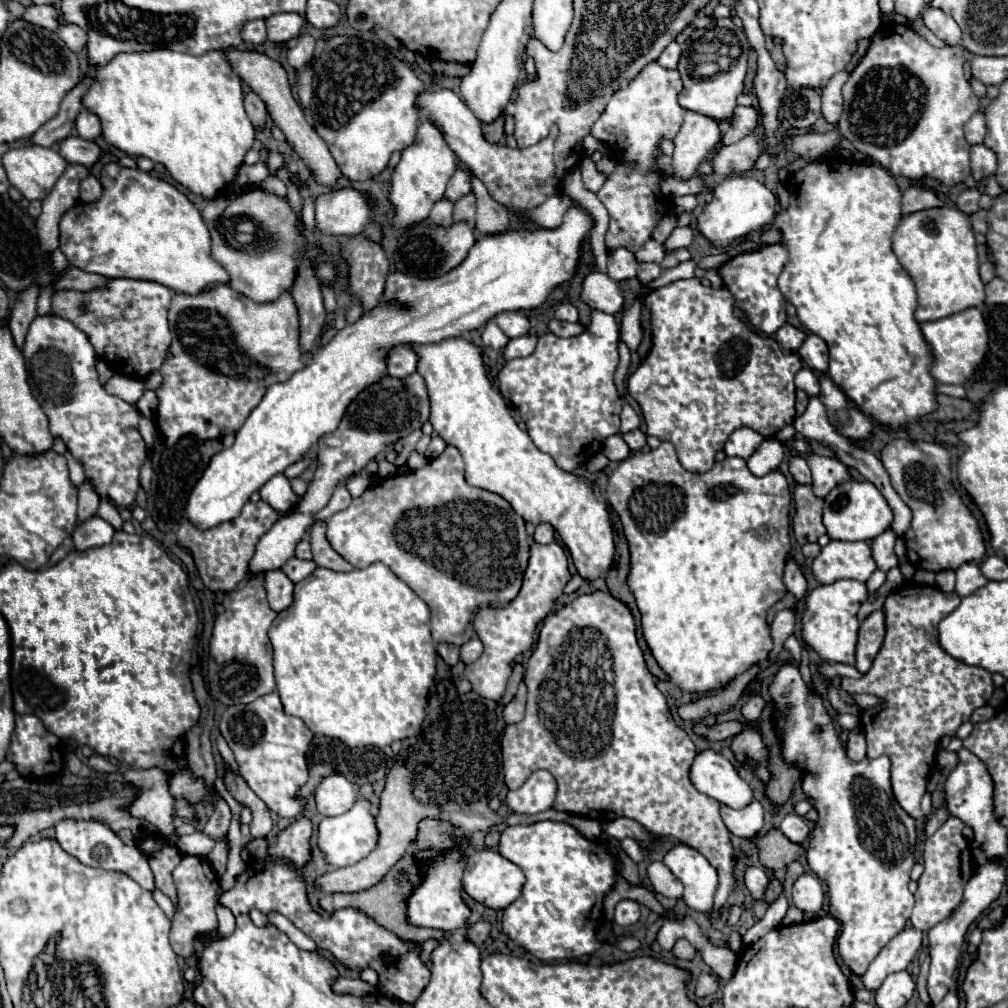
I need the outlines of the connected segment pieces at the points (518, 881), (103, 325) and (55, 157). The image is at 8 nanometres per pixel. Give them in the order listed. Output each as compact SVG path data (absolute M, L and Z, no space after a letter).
M491 848L475 850L467 856L465 864L467 866L465 866L465 874L463 874L463 888L473 900L499 910L499 908L507 908L513 900L519 898L521 888L525 884L525 876L517 864L503 858L499 852L495 852Z
M109 278L105 286L93 288L89 292L79 290L59 290L53 294L51 312L55 316L67 318L79 330L83 330L93 344L97 356L107 362L107 366L123 376L131 376L137 380L145 380L149 374L159 372L163 362L167 360L167 350L171 346L171 332L167 324L167 312L173 300L173 292L157 282L149 280L131 280L131 278Z
M41 146L9 150L1 164L5 164L9 182L27 200L43 200L67 168L67 160L59 152Z

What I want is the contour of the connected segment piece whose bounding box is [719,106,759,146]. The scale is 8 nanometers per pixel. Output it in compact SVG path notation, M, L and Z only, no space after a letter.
M737 106L735 108L735 114L731 118L731 126L729 130L721 136L721 146L727 146L727 144L733 144L737 140L741 140L743 136L751 134L755 128L757 128L757 122L759 122L759 112L753 108L753 106Z

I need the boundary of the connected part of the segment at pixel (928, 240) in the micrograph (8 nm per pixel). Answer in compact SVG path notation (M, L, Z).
M947 206L909 214L897 226L893 234L893 252L915 282L919 296L915 312L917 322L941 320L983 304L985 292L979 278L975 236L969 226L971 222L965 212Z

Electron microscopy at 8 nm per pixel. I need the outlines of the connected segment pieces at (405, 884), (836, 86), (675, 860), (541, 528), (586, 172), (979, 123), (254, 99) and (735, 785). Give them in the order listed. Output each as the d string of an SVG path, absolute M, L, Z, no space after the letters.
M403 856L387 874L385 878L363 890L363 892L355 892L355 894L331 894L325 898L325 910L327 912L333 912L333 910L341 910L341 908L355 908L355 910L361 910L363 914L367 914L369 918L373 918L379 926L387 928L389 932L393 932L397 938L405 940L405 942L413 942L413 944L423 944L425 940L429 938L441 938L441 932L437 930L431 930L431 928L413 928L411 924L405 924L405 906L403 906L403 900L407 900L409 892L419 884L419 870L417 870L417 864L413 862L411 856Z
M837 72L829 84L821 90L821 100L823 100L823 118L829 124L837 124L843 112L843 96L841 96L841 86L845 84L845 80L849 78L849 72Z
M677 844L665 854L663 862L683 882L685 904L693 910L707 912L713 906L713 894L717 890L717 870L707 858L687 844Z
M539 524L535 528L535 542L537 544L551 544L555 540L555 532L553 532L553 526L551 524Z
M585 158L585 160L583 160L583 164L581 164L581 174L583 174L583 184L585 184L585 188L591 190L591 192L597 192L597 190L603 186L603 182L607 180L607 178L595 168L595 162L593 162L591 158Z
M977 112L967 124L965 124L965 140L975 146L975 144L983 144L983 138L985 138L985 120L983 120L983 114Z
M247 92L245 94L245 110L247 110L251 122L255 124L255 128L263 130L267 118L269 118L269 112L267 112L265 102L255 92Z
M699 752L691 764L689 778L699 792L731 808L745 808L745 804L753 800L751 788L739 778L733 764L719 752Z

